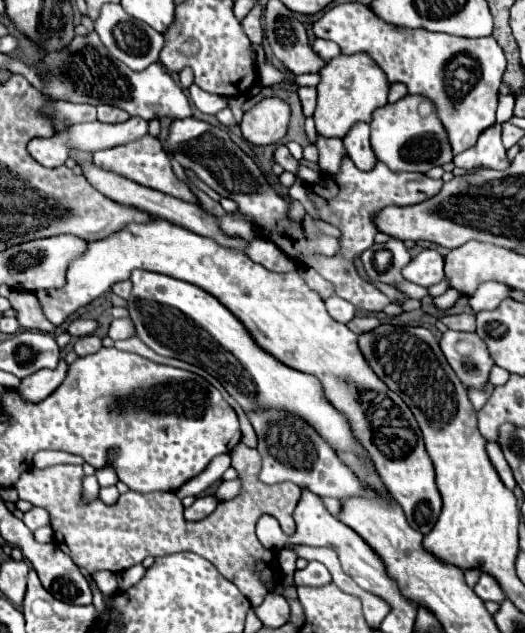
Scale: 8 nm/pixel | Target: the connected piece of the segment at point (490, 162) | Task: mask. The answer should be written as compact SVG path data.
M493 124L481 138L477 140L477 146L473 150L465 150L465 154L453 158L453 164L465 170L477 170L477 168L495 168L503 170L509 166L505 156L505 146L501 144L501 130L499 124Z

